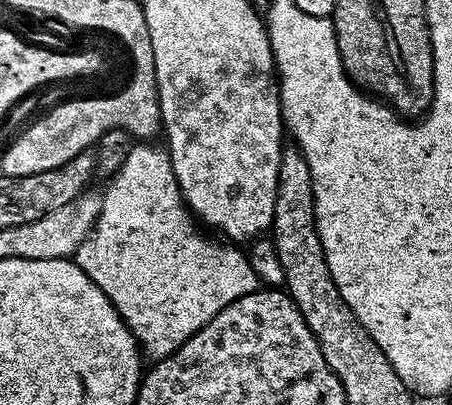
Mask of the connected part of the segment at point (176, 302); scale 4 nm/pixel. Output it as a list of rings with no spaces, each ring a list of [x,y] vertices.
[[[139,141],[134,145],[136,147],[126,148],[119,170],[106,184],[107,192],[103,191],[101,195],[100,215],[96,217],[87,239],[76,249],[73,259],[99,286],[101,293],[109,297],[117,313],[131,328],[131,336],[139,344],[142,354],[148,360],[158,361],[172,355],[182,343],[193,337],[193,333],[213,321],[225,305],[237,301],[237,297],[260,290],[261,284],[244,252],[242,255],[231,248],[234,246],[222,242],[210,243],[195,232],[196,224],[183,201],[166,150],[162,146],[154,147],[156,144],[151,141]]]

